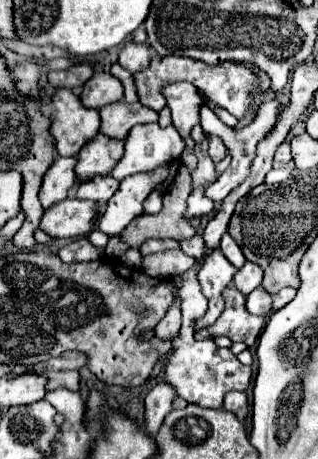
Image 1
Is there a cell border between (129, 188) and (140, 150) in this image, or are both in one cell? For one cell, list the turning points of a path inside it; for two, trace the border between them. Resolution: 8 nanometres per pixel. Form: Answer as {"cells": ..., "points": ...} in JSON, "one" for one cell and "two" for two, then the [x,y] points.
{"cells":"two","points":[[119,182],[122,182],[124,179],[130,178],[132,175],[143,172],[153,172],[154,169],[161,168],[162,165],[170,164]]}

